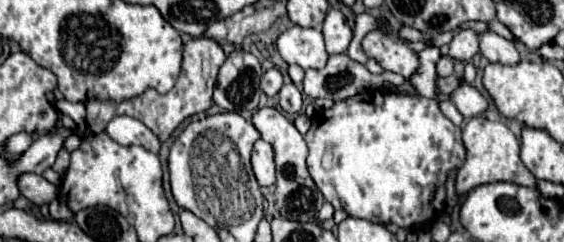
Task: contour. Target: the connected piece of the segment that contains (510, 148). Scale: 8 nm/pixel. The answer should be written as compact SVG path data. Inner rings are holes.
M471 117L463 127L463 143L467 149L467 159L455 179L459 195L467 195L475 187L495 181L511 181L517 185L535 187L535 177L527 171L527 167L519 157L519 141L505 123L489 121L485 117Z

